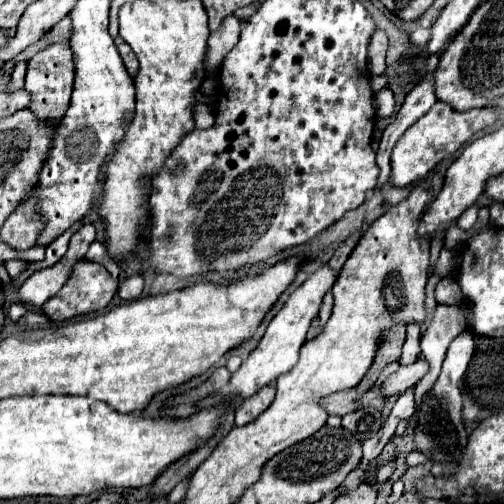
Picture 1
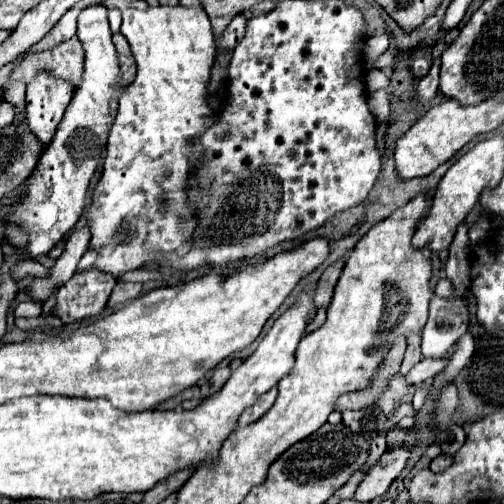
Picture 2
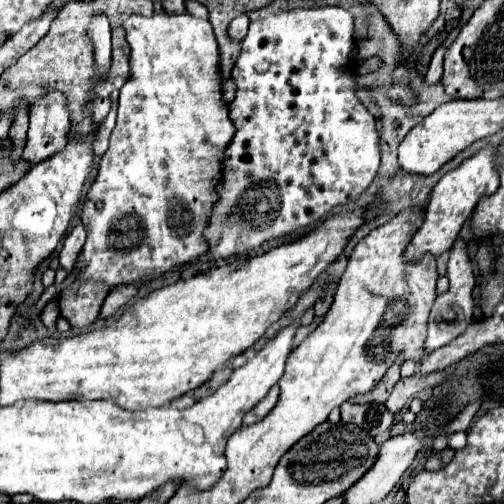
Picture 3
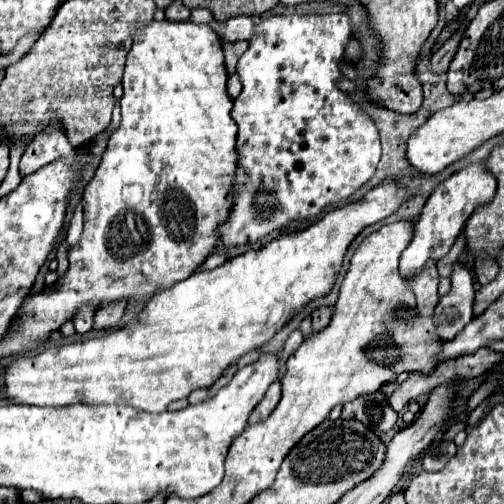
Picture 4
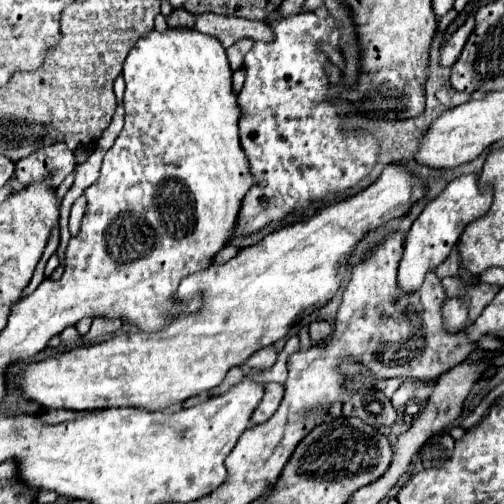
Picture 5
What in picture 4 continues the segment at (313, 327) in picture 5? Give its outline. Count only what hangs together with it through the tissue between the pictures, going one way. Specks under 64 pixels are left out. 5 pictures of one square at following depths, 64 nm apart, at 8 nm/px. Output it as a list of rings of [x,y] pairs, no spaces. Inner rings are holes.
[[[328,306],[318,308],[318,310],[312,314],[312,326],[314,326],[314,332],[322,330],[322,328],[328,324],[330,316],[332,316],[332,308],[328,308]]]

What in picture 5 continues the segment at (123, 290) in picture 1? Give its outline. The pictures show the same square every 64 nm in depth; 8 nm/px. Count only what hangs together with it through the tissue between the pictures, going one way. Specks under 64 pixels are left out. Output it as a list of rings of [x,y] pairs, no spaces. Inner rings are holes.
[[[94,318],[92,322],[92,328],[90,332],[82,338],[82,340],[90,340],[90,338],[100,338],[104,334],[110,334],[110,332],[116,332],[118,328],[122,326],[122,320],[120,318]]]

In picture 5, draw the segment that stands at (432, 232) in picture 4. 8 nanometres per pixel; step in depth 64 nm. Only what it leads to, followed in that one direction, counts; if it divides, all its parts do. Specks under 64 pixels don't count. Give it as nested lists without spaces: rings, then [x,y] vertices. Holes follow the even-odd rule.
[[[462,174],[452,182],[448,182],[448,186],[432,202],[426,204],[426,208],[416,218],[416,222],[412,224],[406,236],[404,254],[398,266],[400,292],[406,294],[418,290],[420,284],[424,282],[426,272],[446,260],[446,256],[458,242],[462,230],[466,228],[466,224],[484,216],[490,204],[492,204],[492,186],[480,186],[478,174]]]

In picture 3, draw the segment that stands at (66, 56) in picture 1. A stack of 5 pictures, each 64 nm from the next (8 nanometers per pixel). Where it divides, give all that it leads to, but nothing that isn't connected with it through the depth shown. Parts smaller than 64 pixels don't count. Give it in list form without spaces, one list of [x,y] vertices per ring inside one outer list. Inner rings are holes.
[[[46,90],[42,96],[32,100],[24,160],[36,164],[58,152],[66,142],[68,126],[68,100],[62,92]]]

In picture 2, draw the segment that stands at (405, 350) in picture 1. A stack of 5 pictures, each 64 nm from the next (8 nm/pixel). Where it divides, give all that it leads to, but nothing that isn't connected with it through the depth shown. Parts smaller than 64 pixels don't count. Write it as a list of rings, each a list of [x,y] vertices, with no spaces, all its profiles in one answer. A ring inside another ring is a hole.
[[[412,334],[407,343],[404,359],[401,363],[400,373],[406,375],[414,365],[416,365],[423,356],[421,353],[421,337],[418,334]]]

